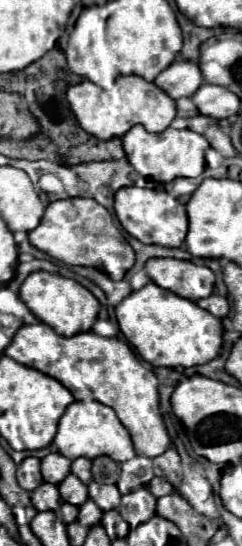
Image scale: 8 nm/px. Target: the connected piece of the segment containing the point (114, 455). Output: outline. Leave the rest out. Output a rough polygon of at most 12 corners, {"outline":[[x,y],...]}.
{"outline":[[75,401],[53,445],[71,461],[135,455],[111,407]]}

